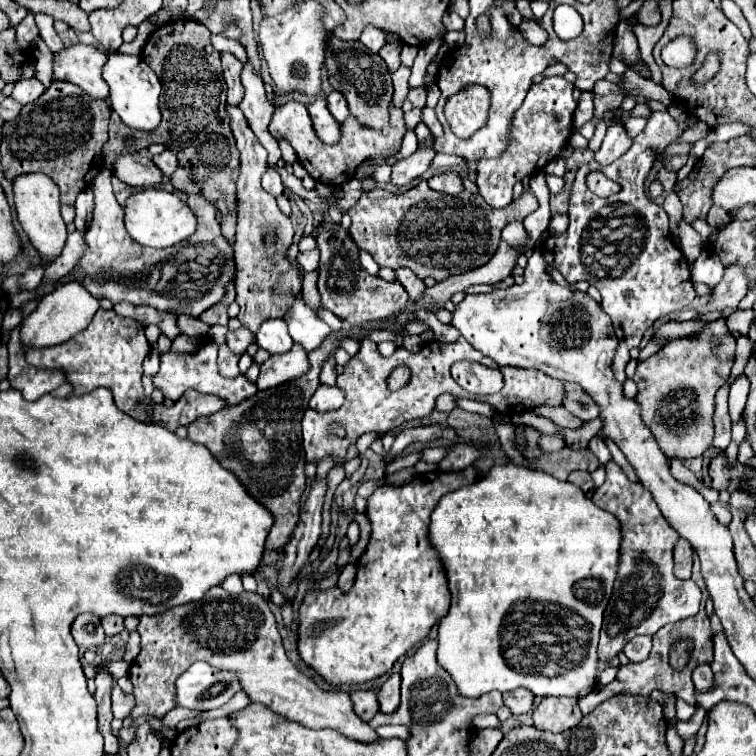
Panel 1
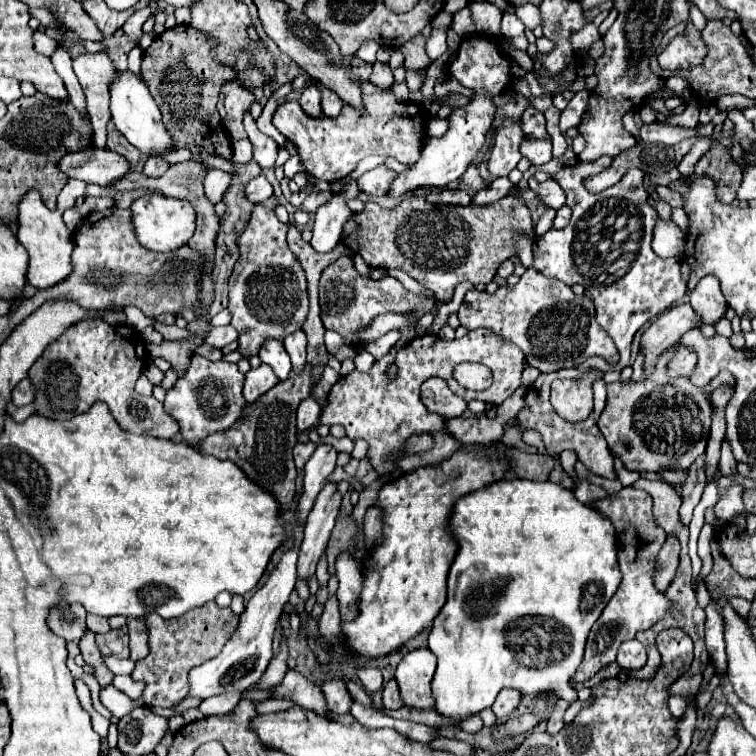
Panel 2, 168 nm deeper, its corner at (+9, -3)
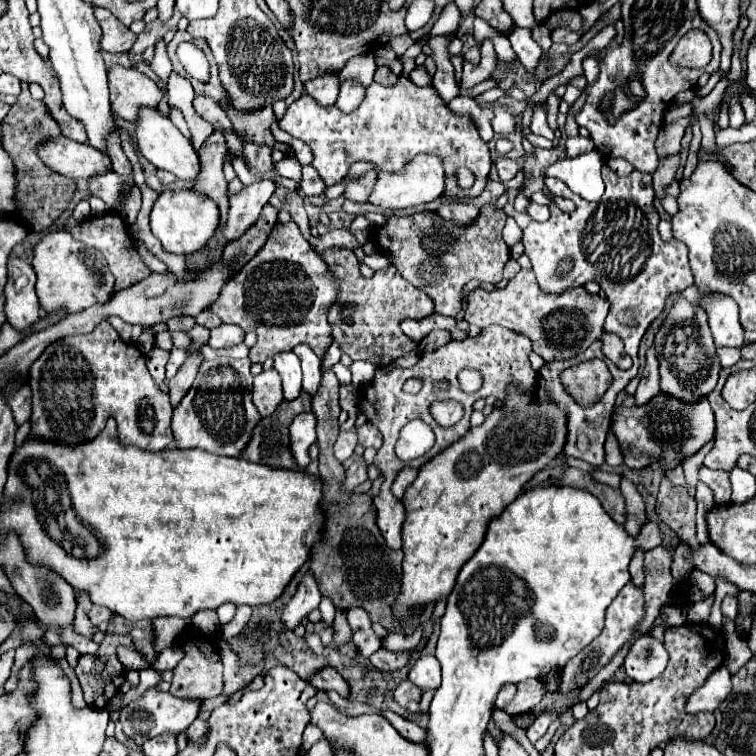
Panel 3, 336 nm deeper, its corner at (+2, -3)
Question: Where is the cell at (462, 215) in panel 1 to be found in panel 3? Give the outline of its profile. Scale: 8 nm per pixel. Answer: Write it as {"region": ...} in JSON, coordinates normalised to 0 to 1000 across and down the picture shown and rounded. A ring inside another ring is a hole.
{"region":[[[651,269],[638,271],[632,290],[622,295],[622,300],[601,300],[601,295],[590,295],[579,282],[569,279],[534,287],[516,284],[508,298],[492,300],[489,313],[503,335],[519,340],[519,351],[534,369],[571,393],[577,414],[603,419],[611,409],[611,380],[622,369],[653,377],[664,372],[664,356],[675,343],[675,327],[664,315],[669,287],[672,284]]]}

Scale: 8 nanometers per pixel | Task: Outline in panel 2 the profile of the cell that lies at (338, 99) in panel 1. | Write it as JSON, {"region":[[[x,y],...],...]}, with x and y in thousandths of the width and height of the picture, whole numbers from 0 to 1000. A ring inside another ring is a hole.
{"region":[[[425,115],[425,123],[427,123],[427,134],[425,134],[427,149],[433,155],[446,155],[451,149],[451,144],[454,144],[451,128],[446,123],[440,123],[438,118],[433,118],[433,115]]]}

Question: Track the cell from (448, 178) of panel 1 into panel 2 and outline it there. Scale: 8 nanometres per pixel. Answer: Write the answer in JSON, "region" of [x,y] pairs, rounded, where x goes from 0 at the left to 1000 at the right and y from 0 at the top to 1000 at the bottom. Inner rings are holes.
{"region":[[[570,250],[562,261],[567,269],[575,269],[575,271],[620,271],[623,269],[623,261],[618,258],[618,253],[610,253],[610,250]]]}

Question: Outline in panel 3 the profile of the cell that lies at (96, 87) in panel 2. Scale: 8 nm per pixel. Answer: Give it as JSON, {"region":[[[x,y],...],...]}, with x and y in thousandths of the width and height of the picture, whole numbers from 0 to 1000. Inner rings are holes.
{"region":[[[148,86],[143,91],[143,112],[148,147],[167,160],[183,157],[183,142],[206,142],[214,131],[212,115],[177,89]]]}

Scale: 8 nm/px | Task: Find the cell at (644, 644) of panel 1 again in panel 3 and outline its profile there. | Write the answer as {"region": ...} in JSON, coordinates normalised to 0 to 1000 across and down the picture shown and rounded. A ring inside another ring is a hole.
{"region":[[[849,840],[836,851],[825,872],[825,885],[833,898],[852,903],[870,896],[878,888],[881,877],[884,877],[884,864],[878,853],[862,845],[860,840]]]}

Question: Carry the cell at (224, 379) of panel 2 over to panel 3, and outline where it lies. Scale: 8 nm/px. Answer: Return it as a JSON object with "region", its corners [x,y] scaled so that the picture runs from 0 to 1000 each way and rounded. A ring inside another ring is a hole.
{"region":[[[286,472],[267,480],[254,515],[230,541],[228,570],[238,594],[262,591],[283,602],[315,604],[341,557],[344,546],[333,533],[331,475]]]}

